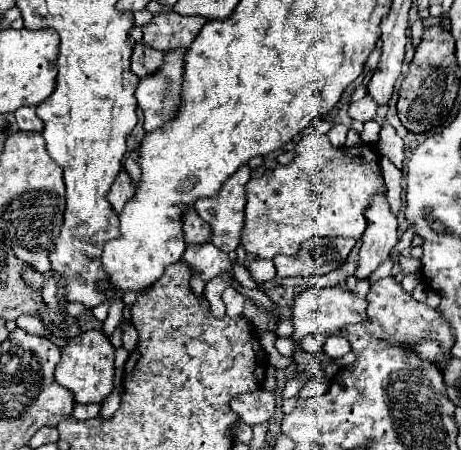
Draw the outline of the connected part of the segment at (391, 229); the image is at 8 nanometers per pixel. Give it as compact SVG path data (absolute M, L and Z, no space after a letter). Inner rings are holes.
M376 193L364 211L368 227L362 235L360 263L356 269L358 279L368 279L370 273L388 259L392 247L398 243L396 217L390 211L386 193Z

